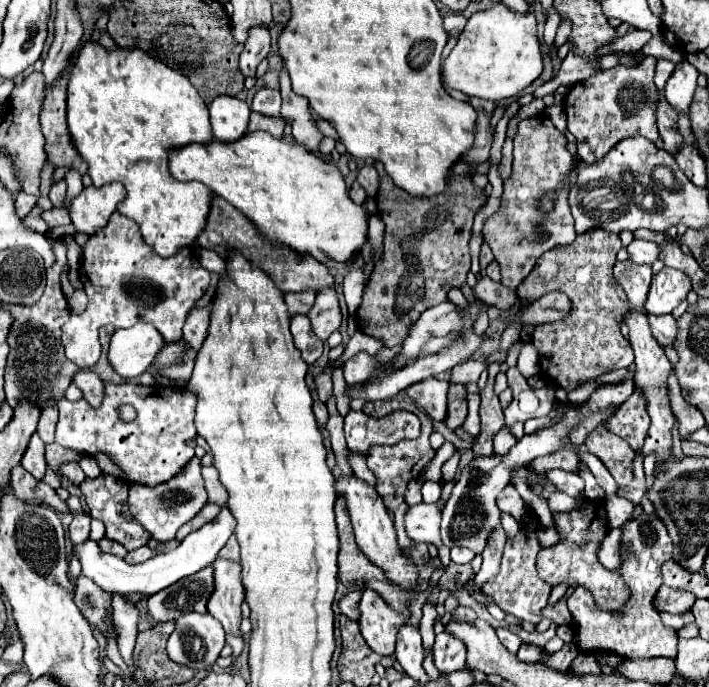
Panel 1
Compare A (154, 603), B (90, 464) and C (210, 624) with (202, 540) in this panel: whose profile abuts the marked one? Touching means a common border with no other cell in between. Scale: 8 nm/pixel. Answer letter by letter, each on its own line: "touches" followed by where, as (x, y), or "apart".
A: touches (180, 579)
B: apart
C: apart

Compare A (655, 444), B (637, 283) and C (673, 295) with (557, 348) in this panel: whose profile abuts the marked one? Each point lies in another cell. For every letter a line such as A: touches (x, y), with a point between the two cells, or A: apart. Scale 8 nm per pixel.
A: touches (632, 349)
B: touches (620, 286)
C: apart

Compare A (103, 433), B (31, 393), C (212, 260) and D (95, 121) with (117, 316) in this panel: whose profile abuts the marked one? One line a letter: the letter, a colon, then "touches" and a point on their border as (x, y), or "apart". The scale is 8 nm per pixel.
A: apart
B: touches (63, 346)
C: touches (200, 262)
D: touches (146, 241)

